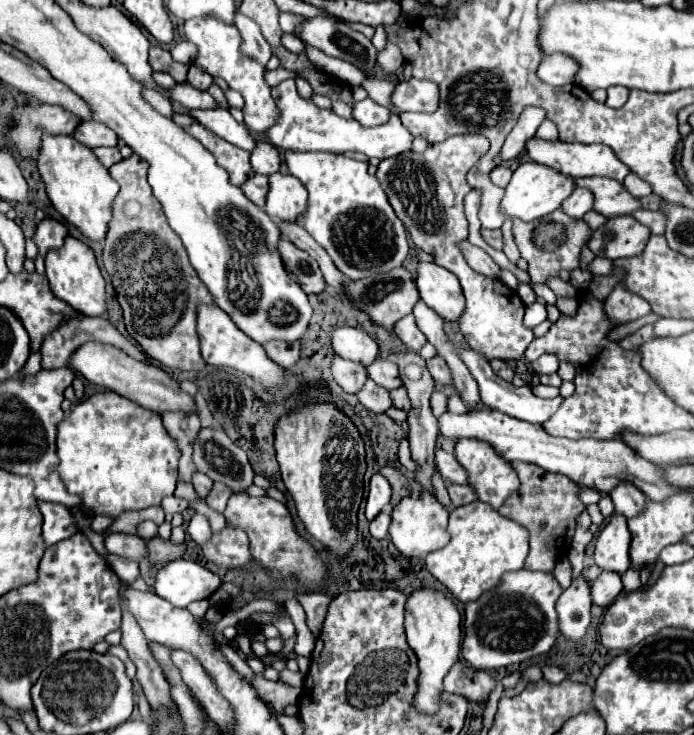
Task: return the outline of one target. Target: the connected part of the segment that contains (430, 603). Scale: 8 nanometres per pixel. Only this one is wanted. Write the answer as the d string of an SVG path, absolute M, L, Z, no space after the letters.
M420 588L416 592L412 592L408 596L406 602L406 638L408 638L408 646L414 650L416 658L418 658L418 690L414 696L414 710L418 714L436 714L436 710L440 710L440 698L444 694L444 678L450 672L450 668L460 660L460 642L462 642L462 616L458 618L458 610L454 606L454 602L444 596L442 592L436 592L432 588Z

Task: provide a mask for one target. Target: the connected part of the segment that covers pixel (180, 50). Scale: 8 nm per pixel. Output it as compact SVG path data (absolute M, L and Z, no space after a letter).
M178 42L170 48L170 54L176 62L182 62L182 64L192 64L194 58L196 58L196 48L192 46L192 42Z

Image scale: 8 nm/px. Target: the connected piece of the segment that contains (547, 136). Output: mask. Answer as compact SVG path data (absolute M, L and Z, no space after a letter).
M544 120L542 124L540 124L540 128L538 128L538 132L536 132L536 138L542 138L542 140L558 140L558 130L556 130L556 126L554 126L554 122L550 122L550 120Z

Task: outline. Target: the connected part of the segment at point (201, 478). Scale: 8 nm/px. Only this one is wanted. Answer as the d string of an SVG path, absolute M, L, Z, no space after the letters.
M198 472L198 474L194 474L194 476L192 476L192 486L194 486L196 494L204 498L204 496L210 492L210 488L212 488L212 480L210 480L206 474Z

